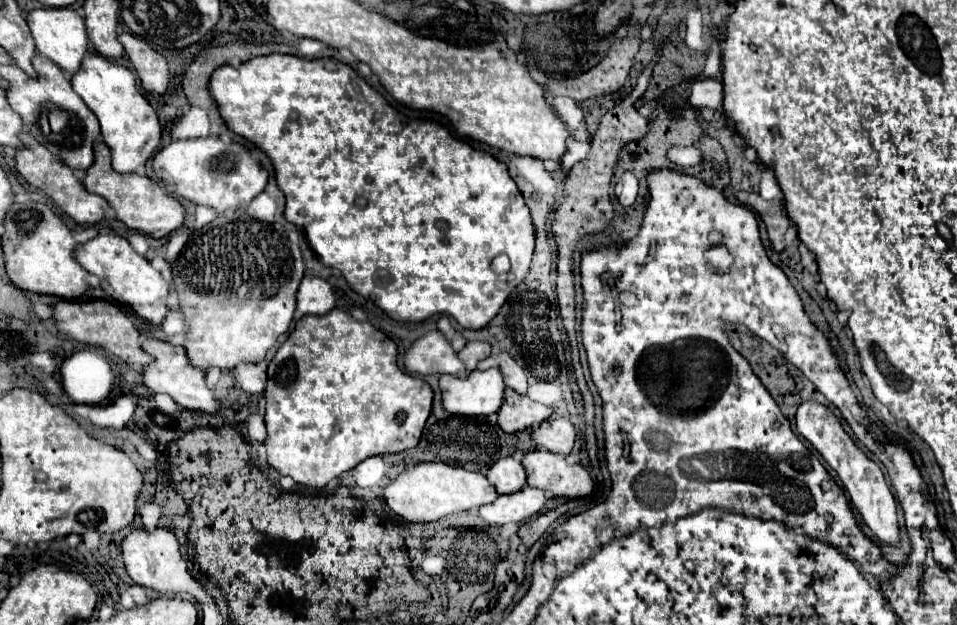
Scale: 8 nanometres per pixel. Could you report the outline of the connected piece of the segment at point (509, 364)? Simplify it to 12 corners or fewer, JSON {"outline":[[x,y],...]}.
{"outline":[[498,352],[478,364],[480,370],[498,368],[504,384],[526,394],[526,374],[516,360]]}

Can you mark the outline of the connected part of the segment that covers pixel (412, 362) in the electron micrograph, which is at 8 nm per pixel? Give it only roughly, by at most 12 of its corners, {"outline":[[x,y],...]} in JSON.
{"outline":[[440,330],[404,354],[408,374],[468,376]]}

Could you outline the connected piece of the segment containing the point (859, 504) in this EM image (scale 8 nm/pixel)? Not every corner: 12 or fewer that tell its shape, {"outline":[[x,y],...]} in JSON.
{"outline":[[802,402],[798,432],[836,470],[866,526],[898,542],[884,474],[818,402]]}

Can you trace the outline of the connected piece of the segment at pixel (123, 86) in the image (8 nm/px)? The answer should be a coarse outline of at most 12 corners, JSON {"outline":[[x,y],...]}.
{"outline":[[88,54],[70,78],[96,114],[116,172],[160,144],[134,74]]}

